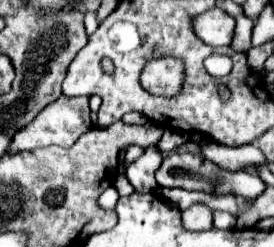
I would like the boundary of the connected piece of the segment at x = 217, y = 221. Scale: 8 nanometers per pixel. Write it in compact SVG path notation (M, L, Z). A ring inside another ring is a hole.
M214 213L214 227L216 229L234 229L236 227L236 219L230 213Z

